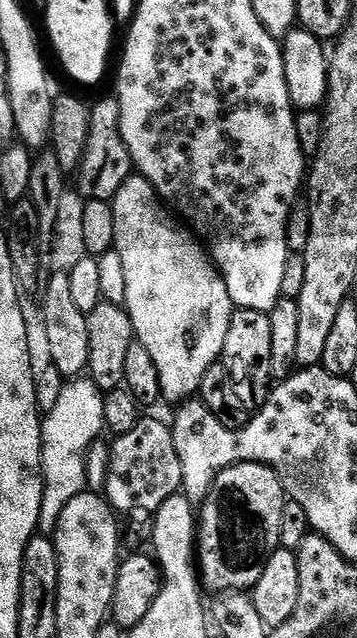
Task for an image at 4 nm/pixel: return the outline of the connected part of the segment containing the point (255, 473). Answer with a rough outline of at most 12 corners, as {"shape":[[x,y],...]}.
{"shape":[[260,462],[211,488],[223,566],[257,584],[281,548],[285,495]]}

